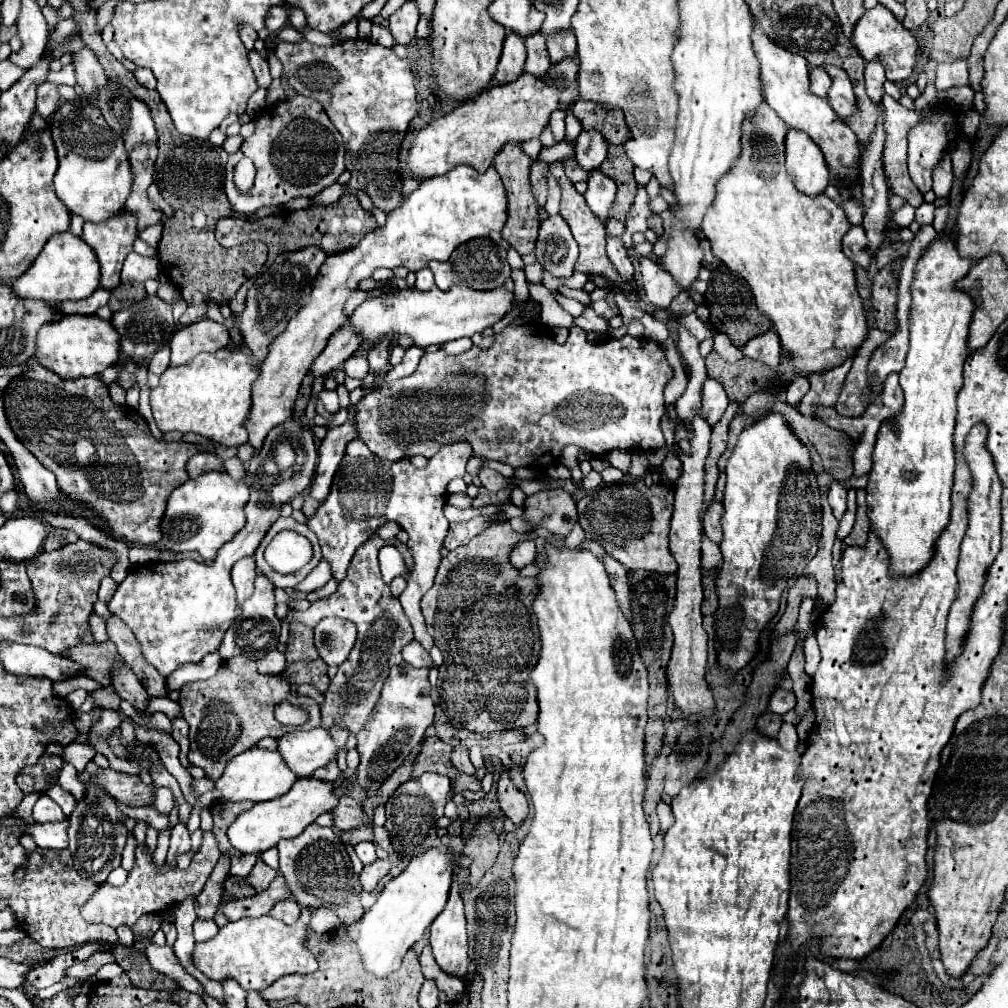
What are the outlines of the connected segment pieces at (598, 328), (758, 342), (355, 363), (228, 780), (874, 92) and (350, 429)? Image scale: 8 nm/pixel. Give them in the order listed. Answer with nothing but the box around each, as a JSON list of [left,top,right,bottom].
[[573,306,607,333],[743,328,783,370],[343,354,369,378],[187,746,297,833],[865,62,887,104],[311,414,359,502]]

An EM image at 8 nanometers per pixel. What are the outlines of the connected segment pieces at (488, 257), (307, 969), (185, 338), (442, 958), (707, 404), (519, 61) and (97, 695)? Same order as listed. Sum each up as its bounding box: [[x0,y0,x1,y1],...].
[[429,238,511,290],[193,914,317,992],[169,320,229,366],[429,876,469,976],[703,378,729,424],[493,32,527,84],[91,688,119,710]]

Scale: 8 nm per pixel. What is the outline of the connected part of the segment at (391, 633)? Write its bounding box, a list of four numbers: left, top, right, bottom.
[285,534,413,734]

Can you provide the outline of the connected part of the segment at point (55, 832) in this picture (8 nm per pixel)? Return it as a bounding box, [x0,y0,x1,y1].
[13,822,67,850]

